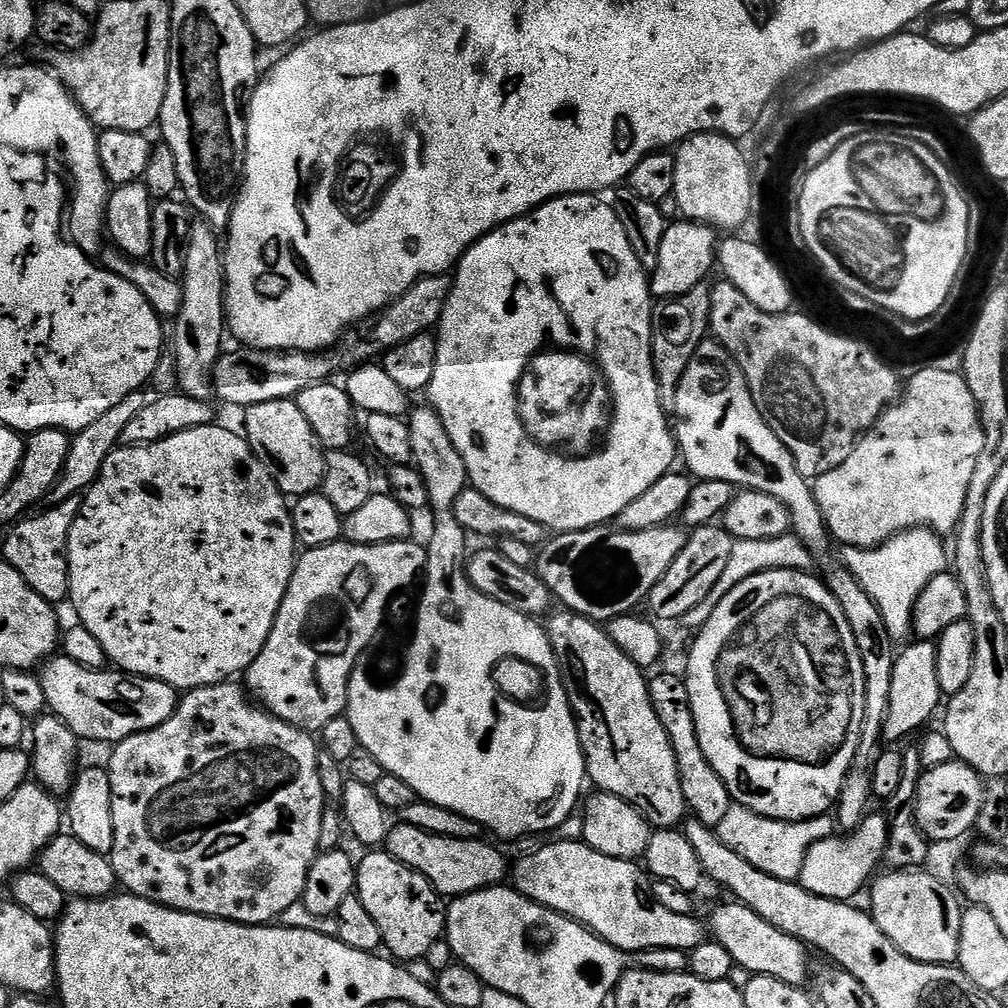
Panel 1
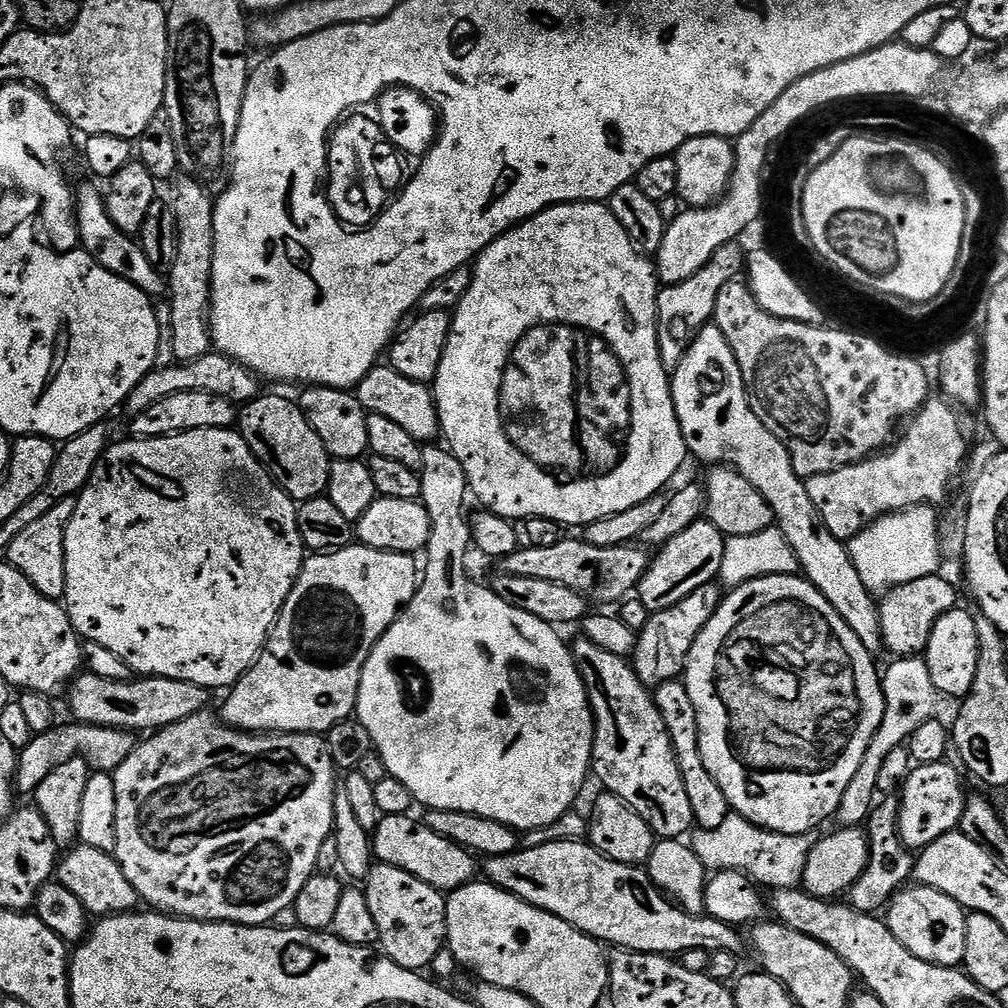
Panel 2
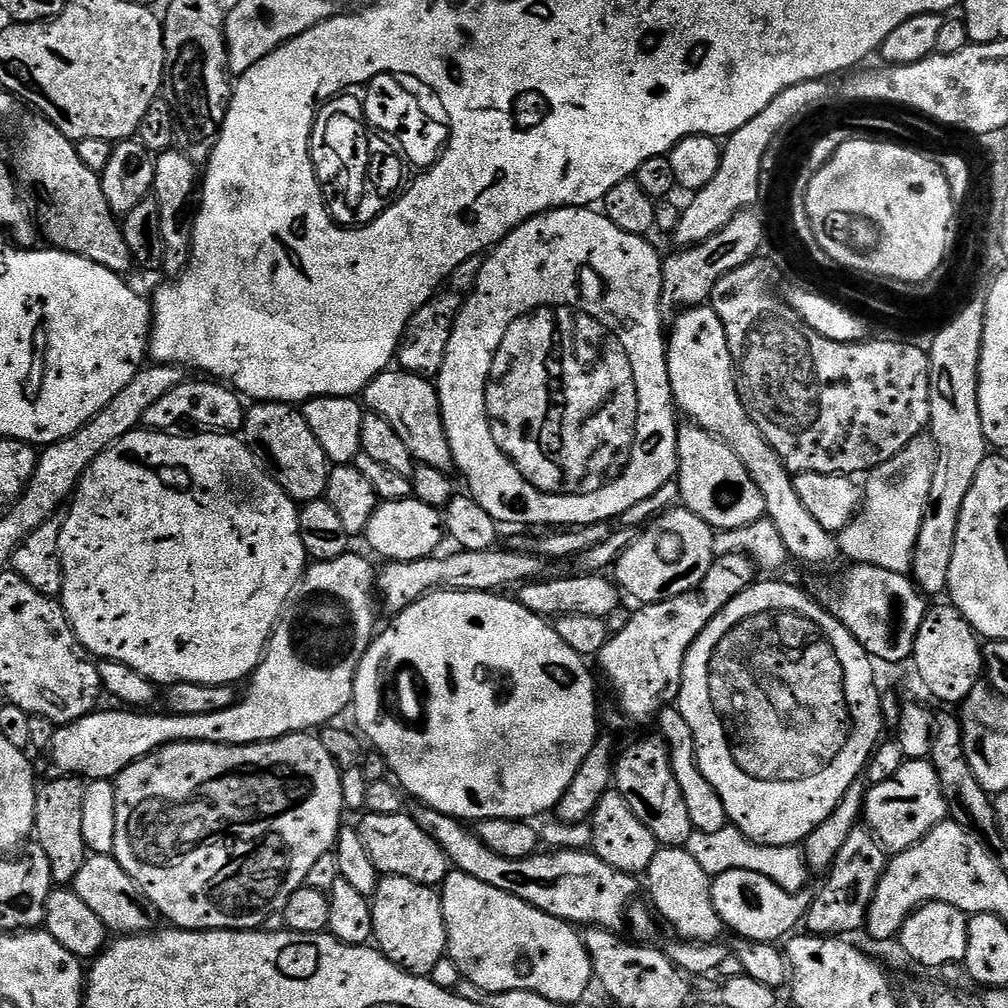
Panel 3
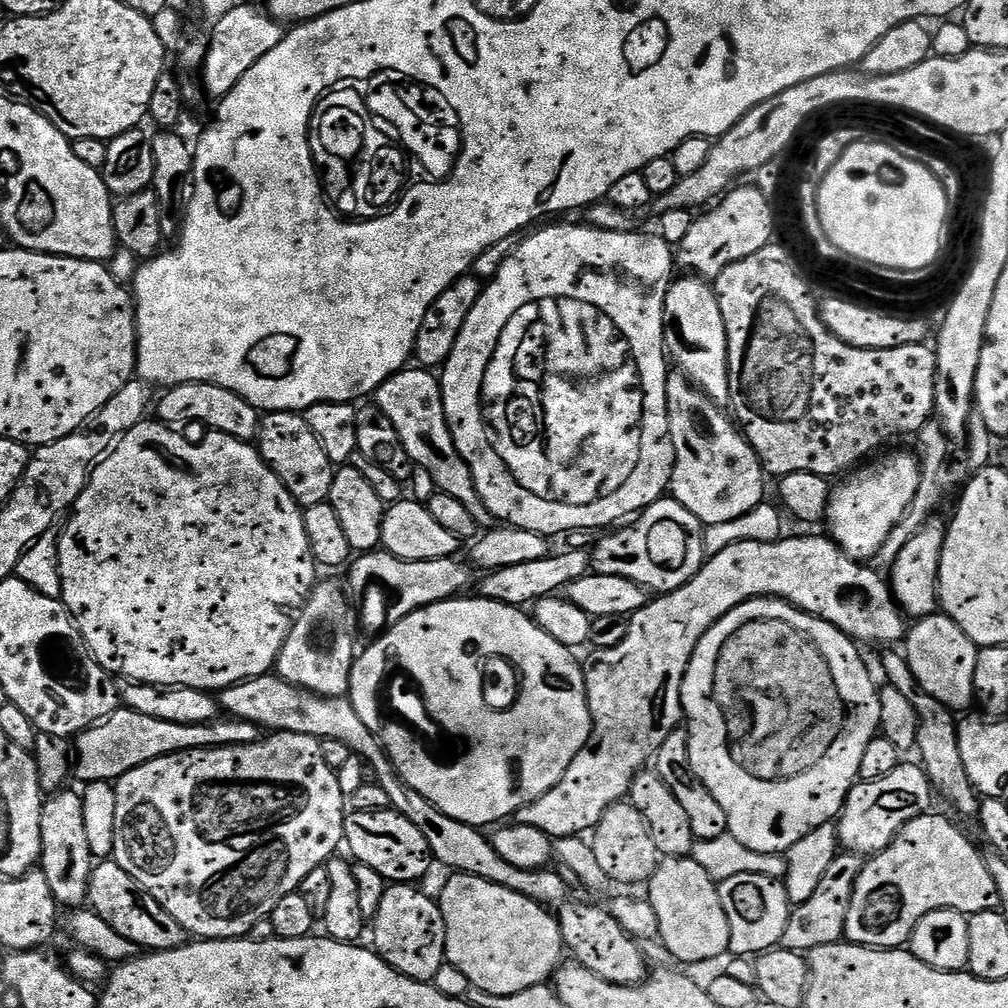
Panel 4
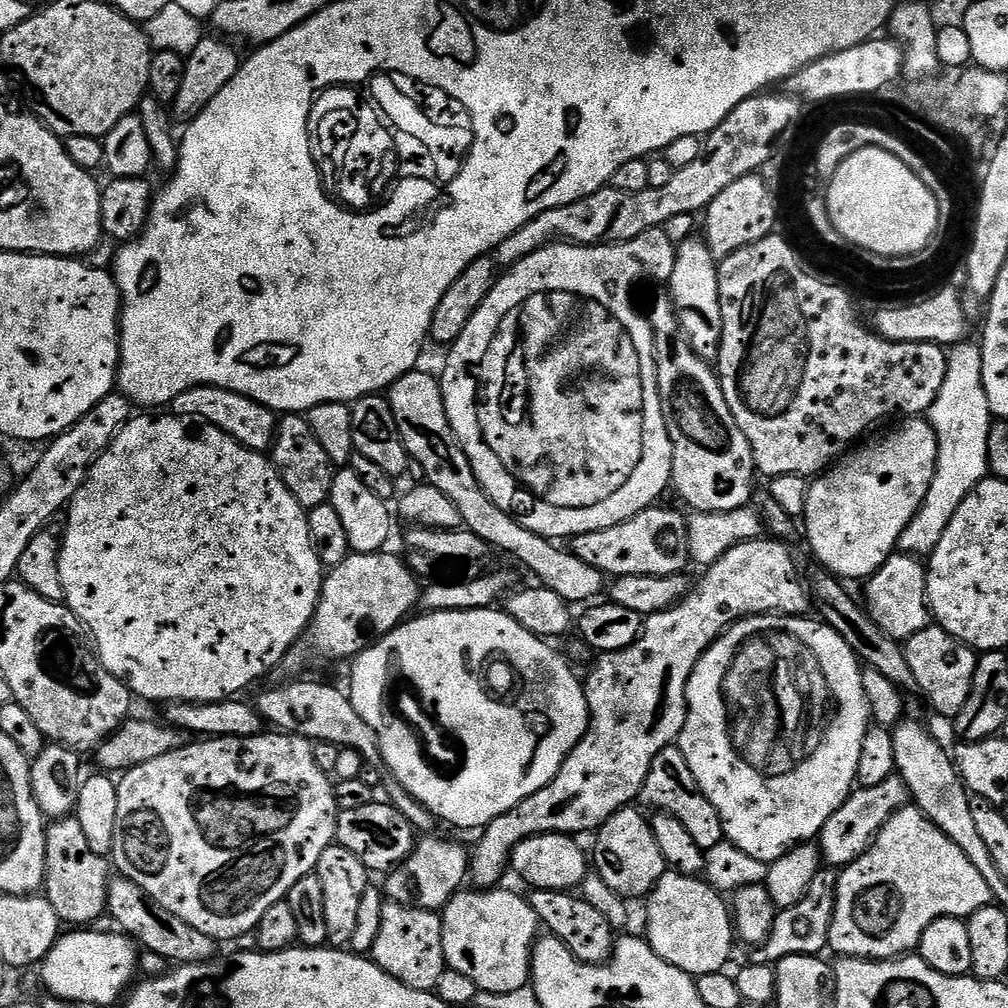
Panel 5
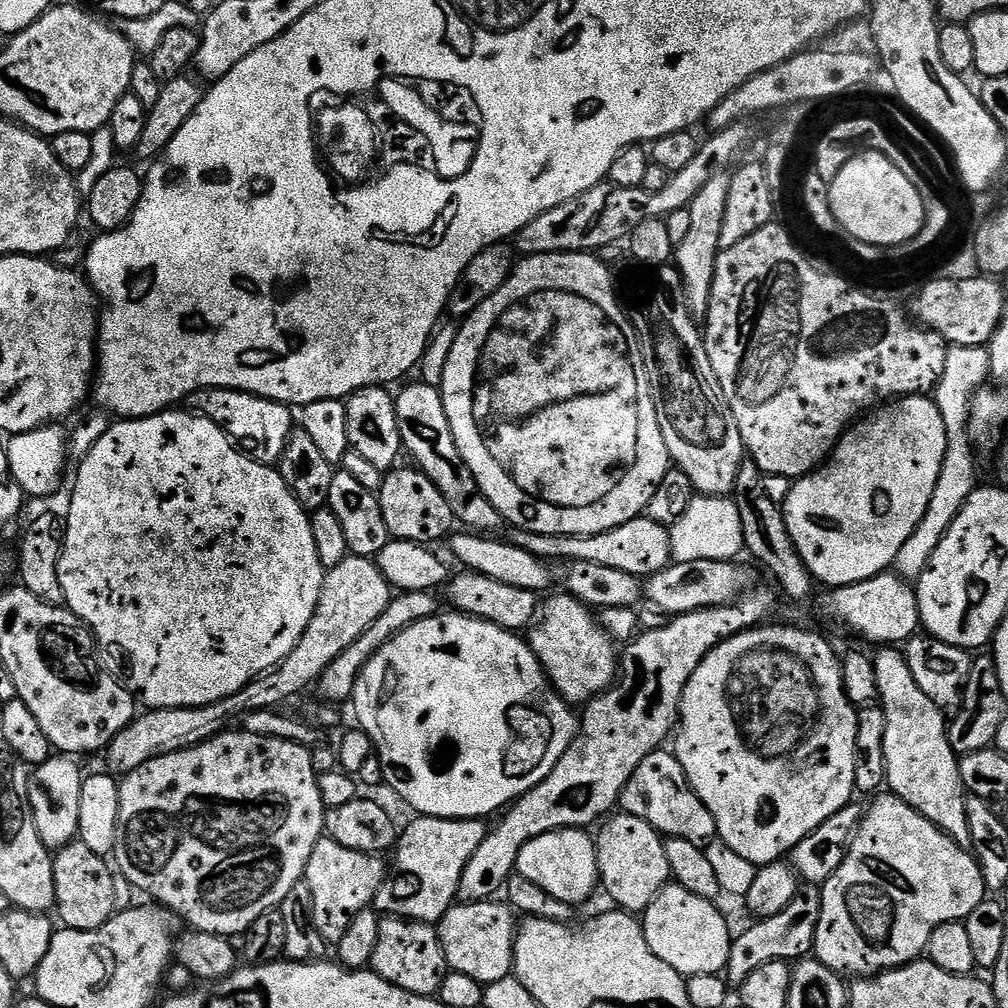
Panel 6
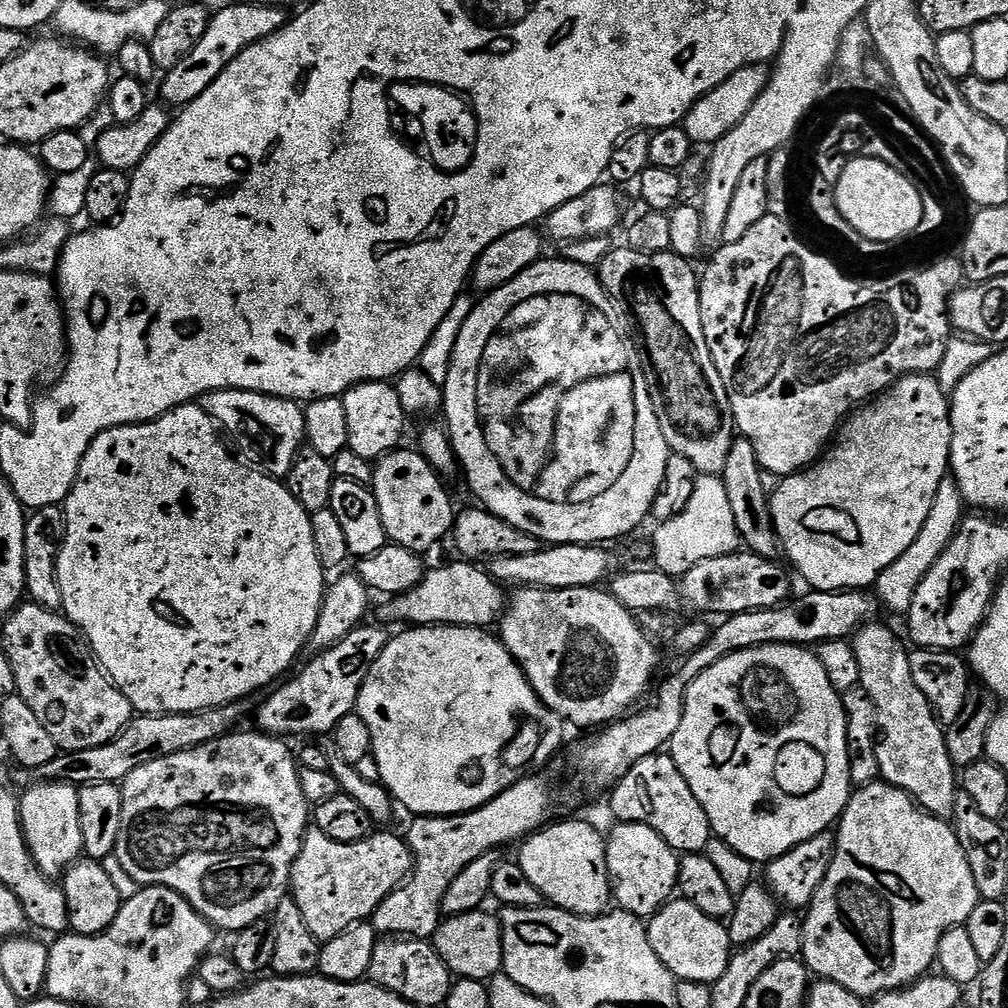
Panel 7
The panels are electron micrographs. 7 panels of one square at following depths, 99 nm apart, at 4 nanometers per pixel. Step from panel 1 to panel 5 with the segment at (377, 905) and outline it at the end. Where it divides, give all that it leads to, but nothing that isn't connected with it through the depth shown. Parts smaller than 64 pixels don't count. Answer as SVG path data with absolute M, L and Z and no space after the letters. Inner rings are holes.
M385 903L382 926L378 926L378 938L374 938L370 959L386 974L398 978L398 982L414 990L432 992L438 986L438 978L446 971L441 913Z

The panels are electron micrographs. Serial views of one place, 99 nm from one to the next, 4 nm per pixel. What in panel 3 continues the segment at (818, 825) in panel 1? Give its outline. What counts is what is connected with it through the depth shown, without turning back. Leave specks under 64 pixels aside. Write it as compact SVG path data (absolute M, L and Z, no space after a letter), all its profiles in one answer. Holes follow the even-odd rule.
M734 827L717 830L715 834L702 834L693 831L686 845L690 858L706 870L706 874L715 878L726 871L748 870L755 874L765 875L788 893L802 893L809 887L808 876L810 869L808 860L804 857L803 847L791 844L790 846L762 846L750 838L746 838Z

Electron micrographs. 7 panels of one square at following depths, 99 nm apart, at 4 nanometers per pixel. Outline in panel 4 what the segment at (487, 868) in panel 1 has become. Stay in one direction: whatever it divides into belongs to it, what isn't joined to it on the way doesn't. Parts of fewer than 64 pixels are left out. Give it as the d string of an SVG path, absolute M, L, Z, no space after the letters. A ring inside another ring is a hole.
M349 811L344 817L344 844L352 851L351 859L356 864L371 866L373 870L378 870L382 878L392 884L415 885L416 880L420 880L431 868L434 868L432 851L430 846L426 846L426 838L418 829L413 826L407 818L402 818L402 814L394 811L386 812L353 812Z

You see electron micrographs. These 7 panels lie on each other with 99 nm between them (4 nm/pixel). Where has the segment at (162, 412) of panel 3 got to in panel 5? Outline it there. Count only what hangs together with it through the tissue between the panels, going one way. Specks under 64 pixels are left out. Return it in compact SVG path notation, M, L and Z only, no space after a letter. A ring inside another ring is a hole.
M191 388L186 390L182 394L178 394L178 398L172 400L170 412L177 418L197 416L198 419L205 420L203 422L205 425L219 428L228 436L233 436L239 444L255 452L267 453L276 439L277 413L242 394L231 392L225 388Z

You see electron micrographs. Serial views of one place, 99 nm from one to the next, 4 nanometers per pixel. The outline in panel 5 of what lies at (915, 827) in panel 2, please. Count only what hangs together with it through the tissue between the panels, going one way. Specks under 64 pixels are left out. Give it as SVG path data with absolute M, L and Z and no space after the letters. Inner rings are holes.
M898 774L878 782L878 786L857 787L837 812L830 814L818 837L820 855L825 865L842 870L853 864L871 846L886 822L900 808L909 807L910 797L906 782Z

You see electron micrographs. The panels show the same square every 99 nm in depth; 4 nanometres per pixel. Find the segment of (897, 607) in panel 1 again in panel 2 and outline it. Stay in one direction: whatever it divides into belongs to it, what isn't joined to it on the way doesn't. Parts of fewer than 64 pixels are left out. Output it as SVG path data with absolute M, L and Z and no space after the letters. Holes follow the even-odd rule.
M915 504L903 512L878 516L868 527L847 541L846 547L858 570L858 578L873 594L883 594L889 588L914 582L918 578L935 576L940 569L940 528L936 525L935 507Z

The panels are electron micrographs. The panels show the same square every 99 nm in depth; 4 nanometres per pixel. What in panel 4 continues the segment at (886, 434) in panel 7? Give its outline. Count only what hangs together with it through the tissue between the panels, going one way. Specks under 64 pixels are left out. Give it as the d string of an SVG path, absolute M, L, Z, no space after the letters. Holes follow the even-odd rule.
M908 452L883 456L876 458L881 460L873 459L845 475L839 481L841 484L831 489L828 498L827 531L852 560L868 562L871 556L872 559L879 557L889 543L887 540L891 538L892 531L901 527L922 492L922 464L919 459L916 461Z

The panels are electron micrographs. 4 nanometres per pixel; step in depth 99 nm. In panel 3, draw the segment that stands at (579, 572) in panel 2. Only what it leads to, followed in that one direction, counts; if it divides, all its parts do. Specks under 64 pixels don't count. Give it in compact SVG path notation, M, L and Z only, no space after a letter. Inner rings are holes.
M499 547L477 552L453 551L453 556L440 560L439 555L427 556L425 560L409 560L407 562L388 562L378 572L378 588L384 591L388 599L389 613L395 614L409 608L415 600L420 600L428 593L437 590L449 592L495 592L508 590L513 586L527 584L539 577L546 567L545 561L530 552L513 550L500 552Z

